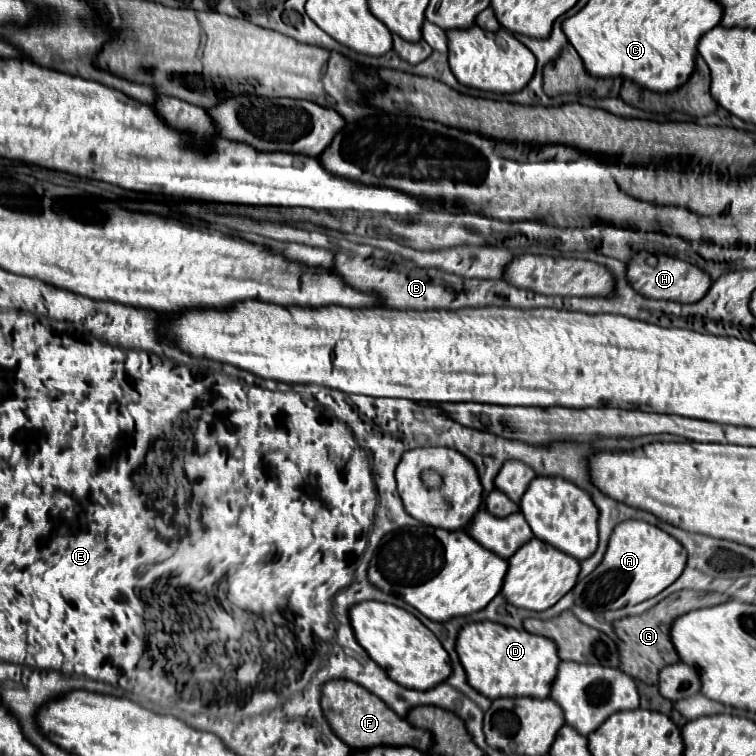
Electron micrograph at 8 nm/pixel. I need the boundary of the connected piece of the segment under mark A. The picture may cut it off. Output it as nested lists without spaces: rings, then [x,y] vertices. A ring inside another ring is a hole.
[[[626,520],[614,528],[608,540],[608,550],[596,570],[588,578],[578,578],[576,588],[570,592],[574,594],[576,606],[590,610],[634,606],[670,586],[682,574],[684,566],[686,550],[680,542],[676,542],[676,538],[644,520]]]

